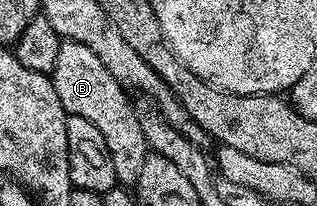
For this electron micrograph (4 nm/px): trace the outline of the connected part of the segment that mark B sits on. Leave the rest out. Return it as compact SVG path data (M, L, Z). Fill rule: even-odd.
M68 39L61 42L51 80L55 95L59 95L59 103L63 103L68 116L82 117L95 123L95 128L103 134L107 143L107 151L111 151L111 163L115 163L118 182L125 187L132 186L145 162L147 146L143 127L137 118L138 110L133 109L129 102L130 94L125 86L119 84L115 75L103 67L103 63L99 63L99 55L95 55L95 51L83 47L83 43Z

